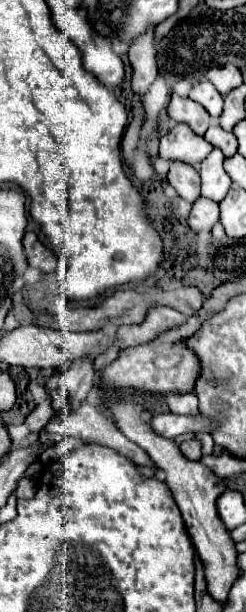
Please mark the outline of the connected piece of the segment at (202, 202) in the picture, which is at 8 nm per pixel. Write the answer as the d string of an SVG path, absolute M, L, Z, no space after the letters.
M199 197L195 203L193 203L193 209L189 213L189 227L193 231L211 231L213 223L219 219L219 205L211 199L205 199L205 197Z

